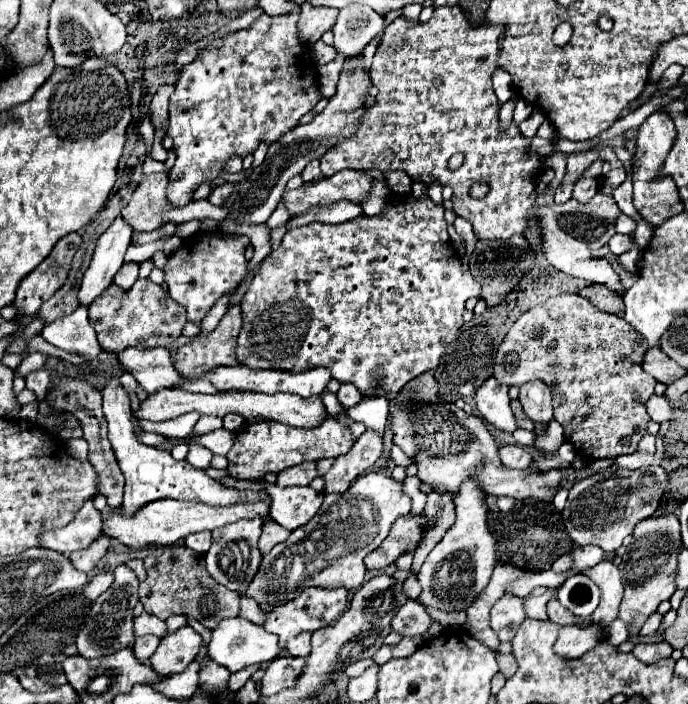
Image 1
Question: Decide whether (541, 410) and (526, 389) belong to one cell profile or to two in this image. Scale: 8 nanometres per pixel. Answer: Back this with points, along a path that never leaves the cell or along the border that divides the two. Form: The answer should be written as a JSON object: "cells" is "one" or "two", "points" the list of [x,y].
{"cells":"one","points":[[522,397]]}

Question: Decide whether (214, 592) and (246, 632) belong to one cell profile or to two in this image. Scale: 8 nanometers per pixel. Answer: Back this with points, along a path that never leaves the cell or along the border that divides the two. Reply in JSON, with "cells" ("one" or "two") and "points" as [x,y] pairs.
{"cells":"two","points":[[212,631],[215,630],[215,628],[217,628],[217,626],[221,623],[221,620],[239,617]]}

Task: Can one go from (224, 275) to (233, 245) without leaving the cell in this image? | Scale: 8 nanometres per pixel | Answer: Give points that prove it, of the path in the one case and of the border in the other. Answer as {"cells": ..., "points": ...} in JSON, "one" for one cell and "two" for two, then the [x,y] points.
{"cells":"one","points":[[227,261]]}

